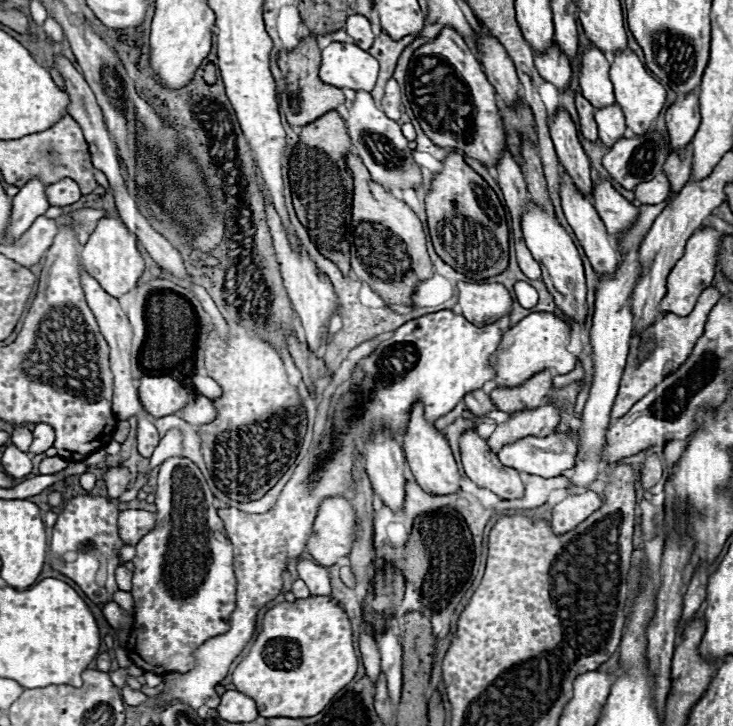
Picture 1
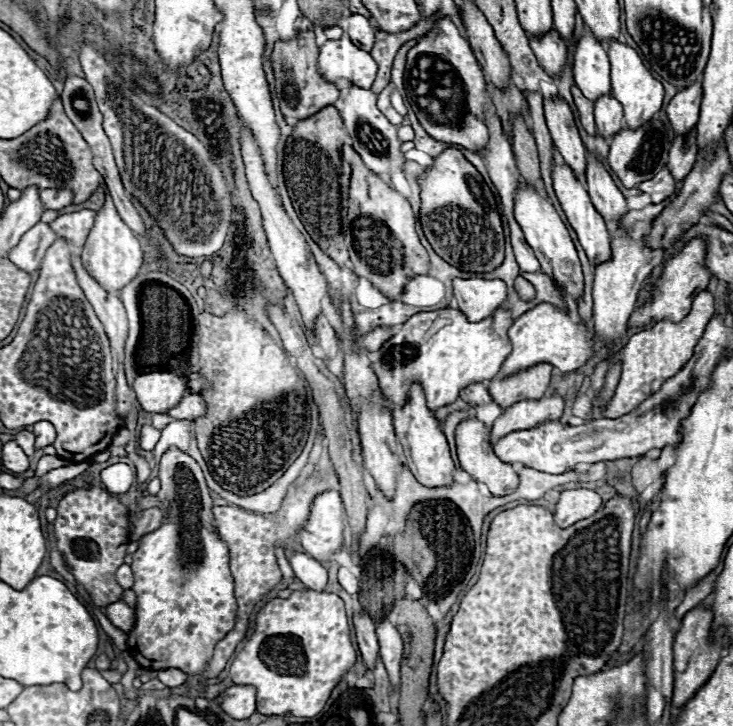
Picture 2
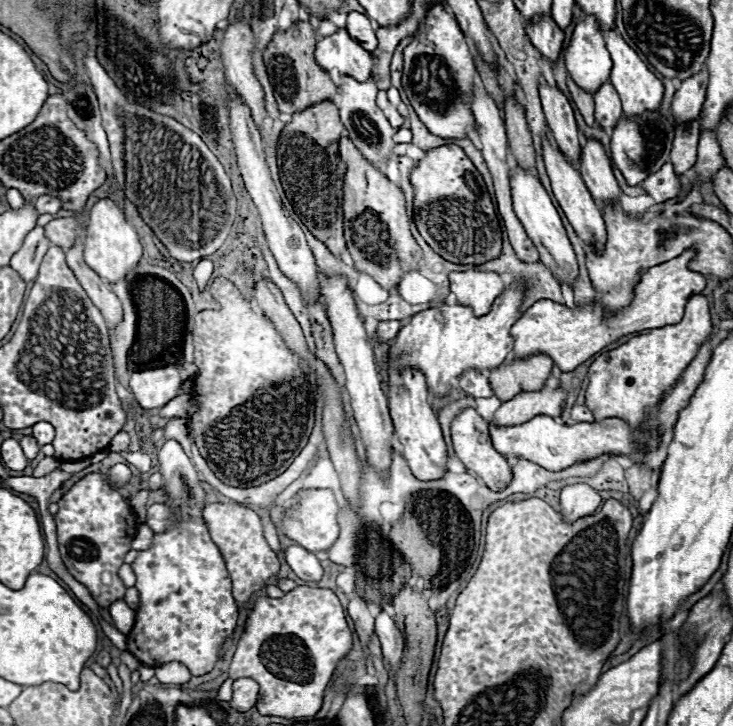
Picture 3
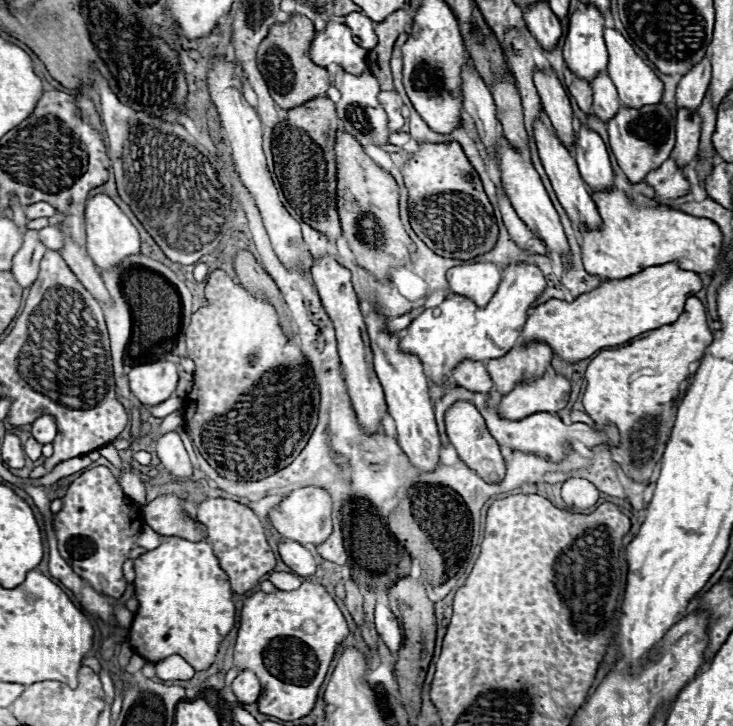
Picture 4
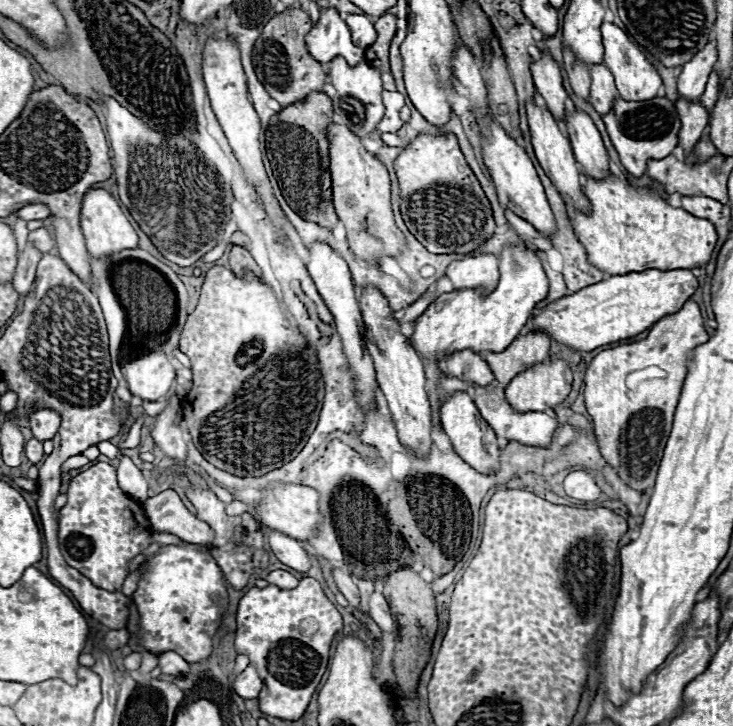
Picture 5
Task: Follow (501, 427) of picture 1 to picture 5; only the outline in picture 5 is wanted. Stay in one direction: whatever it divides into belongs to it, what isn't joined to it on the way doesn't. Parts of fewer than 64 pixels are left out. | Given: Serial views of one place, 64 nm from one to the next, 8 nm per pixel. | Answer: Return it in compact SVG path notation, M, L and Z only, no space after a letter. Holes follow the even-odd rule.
M542 362L524 370L506 388L506 400L516 412L544 412L560 406L572 388L566 362Z

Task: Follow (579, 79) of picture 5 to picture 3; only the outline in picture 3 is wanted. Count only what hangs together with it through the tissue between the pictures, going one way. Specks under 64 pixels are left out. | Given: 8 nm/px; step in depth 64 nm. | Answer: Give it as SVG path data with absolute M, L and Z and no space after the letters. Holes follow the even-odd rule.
M568 78L568 90L572 94L572 100L574 100L576 108L584 116L584 122L588 126L592 126L594 124L594 98L592 98L592 94L588 94L580 86L576 86L576 82L572 78Z

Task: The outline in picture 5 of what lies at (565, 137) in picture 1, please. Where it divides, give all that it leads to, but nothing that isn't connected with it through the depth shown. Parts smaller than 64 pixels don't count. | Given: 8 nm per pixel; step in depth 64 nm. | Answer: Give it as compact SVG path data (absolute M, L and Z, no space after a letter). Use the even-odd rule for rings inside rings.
M542 54L542 60L532 62L530 70L532 70L538 94L544 98L550 114L560 124L560 130L566 136L568 132L566 132L564 122L566 122L566 100L568 100L568 94L564 90L558 64L548 54Z

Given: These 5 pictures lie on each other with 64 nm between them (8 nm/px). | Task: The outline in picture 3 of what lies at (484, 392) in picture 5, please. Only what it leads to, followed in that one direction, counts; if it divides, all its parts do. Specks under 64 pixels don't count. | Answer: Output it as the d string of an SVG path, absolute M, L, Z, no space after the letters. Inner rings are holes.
M536 416L522 426L496 428L494 424L490 424L490 436L492 436L494 448L502 456L524 458L552 472L564 470L582 460L600 458L604 454L608 456L632 454L638 450L638 442L632 436L632 428L624 420L618 420L618 418L604 418L598 422L580 422L580 424L568 426L550 416Z

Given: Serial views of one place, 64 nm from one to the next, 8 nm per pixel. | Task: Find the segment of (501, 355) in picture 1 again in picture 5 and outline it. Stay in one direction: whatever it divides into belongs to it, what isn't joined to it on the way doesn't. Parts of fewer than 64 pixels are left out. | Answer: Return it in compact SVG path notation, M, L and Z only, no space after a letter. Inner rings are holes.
M648 268L624 276L610 276L572 296L558 298L536 310L526 332L544 332L558 344L574 352L592 352L598 346L624 342L648 330L668 314L682 310L684 302L696 292L698 280L690 270Z

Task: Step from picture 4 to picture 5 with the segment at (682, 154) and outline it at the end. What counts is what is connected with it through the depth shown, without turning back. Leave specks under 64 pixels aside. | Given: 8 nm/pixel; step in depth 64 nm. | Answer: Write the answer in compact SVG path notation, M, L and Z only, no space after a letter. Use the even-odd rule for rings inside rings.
M678 100L676 108L682 122L678 144L684 150L684 156L690 156L696 142L702 136L702 130L708 126L708 112L702 108L700 102L686 102L686 100Z

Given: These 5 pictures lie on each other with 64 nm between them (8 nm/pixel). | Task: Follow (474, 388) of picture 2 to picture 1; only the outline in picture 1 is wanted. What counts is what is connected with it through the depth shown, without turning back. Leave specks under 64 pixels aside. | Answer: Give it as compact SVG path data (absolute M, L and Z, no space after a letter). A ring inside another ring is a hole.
M476 390L476 392L468 394L468 396L464 398L464 404L466 404L468 410L470 410L474 416L478 416L478 418L486 416L486 414L494 408L492 400L490 400L482 390Z

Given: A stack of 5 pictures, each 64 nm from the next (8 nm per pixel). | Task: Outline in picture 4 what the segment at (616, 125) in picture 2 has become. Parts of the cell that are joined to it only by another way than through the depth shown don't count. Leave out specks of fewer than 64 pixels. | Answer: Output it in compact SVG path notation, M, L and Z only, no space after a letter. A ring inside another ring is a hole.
M598 74L596 80L592 82L592 90L594 90L592 112L604 124L608 124L608 120L614 118L614 114L618 114L618 110L620 110L620 100L618 100L616 86L612 84L608 74Z

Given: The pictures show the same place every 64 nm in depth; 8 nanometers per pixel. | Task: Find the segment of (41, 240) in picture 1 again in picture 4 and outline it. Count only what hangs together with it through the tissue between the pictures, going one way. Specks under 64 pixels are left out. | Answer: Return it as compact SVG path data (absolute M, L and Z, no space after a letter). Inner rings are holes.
M28 230L22 248L16 252L12 262L12 272L22 288L32 286L38 276L38 264L46 252L46 246L38 238L38 230Z

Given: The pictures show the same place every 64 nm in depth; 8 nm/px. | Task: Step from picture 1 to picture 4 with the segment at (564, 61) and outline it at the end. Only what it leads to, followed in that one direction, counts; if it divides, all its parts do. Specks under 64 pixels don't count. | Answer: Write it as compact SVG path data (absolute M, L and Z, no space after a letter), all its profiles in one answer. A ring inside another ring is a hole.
M538 2L538 4L530 6L524 12L524 20L526 20L530 34L536 38L536 42L544 50L554 50L554 46L558 44L558 40L562 36L562 26L560 26L558 18L554 18L550 6L546 2Z

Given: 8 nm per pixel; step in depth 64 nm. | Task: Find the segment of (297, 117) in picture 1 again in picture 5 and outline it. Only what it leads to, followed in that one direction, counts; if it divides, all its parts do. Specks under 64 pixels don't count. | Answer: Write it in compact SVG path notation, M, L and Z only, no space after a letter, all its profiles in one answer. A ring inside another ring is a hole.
M284 10L282 14L276 14L266 26L262 36L258 38L254 52L252 52L252 62L258 78L270 92L274 100L280 102L282 108L304 100L310 92L322 92L322 86L326 82L326 70L322 64L318 64L306 48L306 34L310 32L312 22L304 10Z

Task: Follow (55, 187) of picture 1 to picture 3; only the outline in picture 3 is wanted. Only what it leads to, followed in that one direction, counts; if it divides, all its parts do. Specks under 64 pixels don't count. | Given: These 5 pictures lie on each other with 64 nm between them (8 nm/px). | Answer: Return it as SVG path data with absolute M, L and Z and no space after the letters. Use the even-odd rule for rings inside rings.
M38 196L36 198L36 210L40 214L56 214L62 208L62 200L54 198L54 196Z

